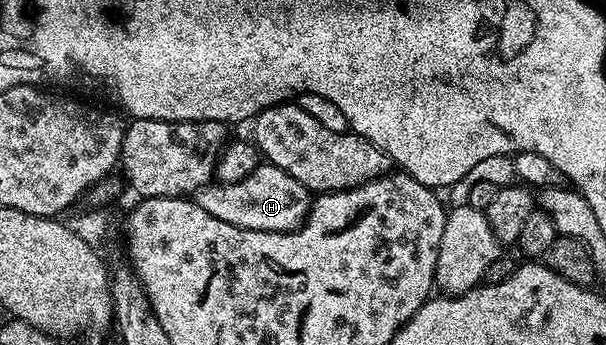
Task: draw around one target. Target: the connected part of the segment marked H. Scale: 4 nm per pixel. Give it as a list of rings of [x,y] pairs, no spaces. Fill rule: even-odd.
[[[261,163],[257,169],[250,171],[250,175],[246,175],[246,179],[238,183],[203,185],[195,193],[194,200],[198,207],[202,207],[202,211],[214,215],[214,219],[222,219],[222,223],[250,231],[289,233],[308,218],[314,197],[306,187],[302,187],[302,183],[298,183],[298,179],[286,175],[286,171]]]

